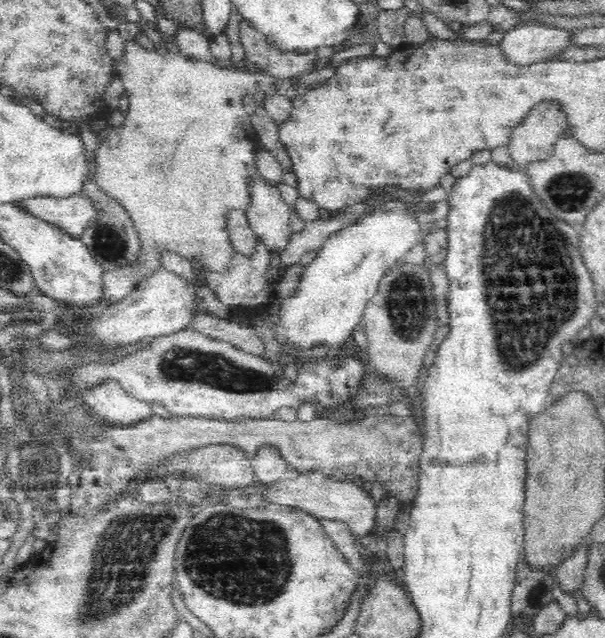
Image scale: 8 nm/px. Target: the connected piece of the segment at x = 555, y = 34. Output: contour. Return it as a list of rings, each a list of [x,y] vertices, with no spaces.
[[[543,22],[521,23],[507,31],[499,48],[505,60],[517,67],[557,58],[569,43],[569,30],[553,28]]]

